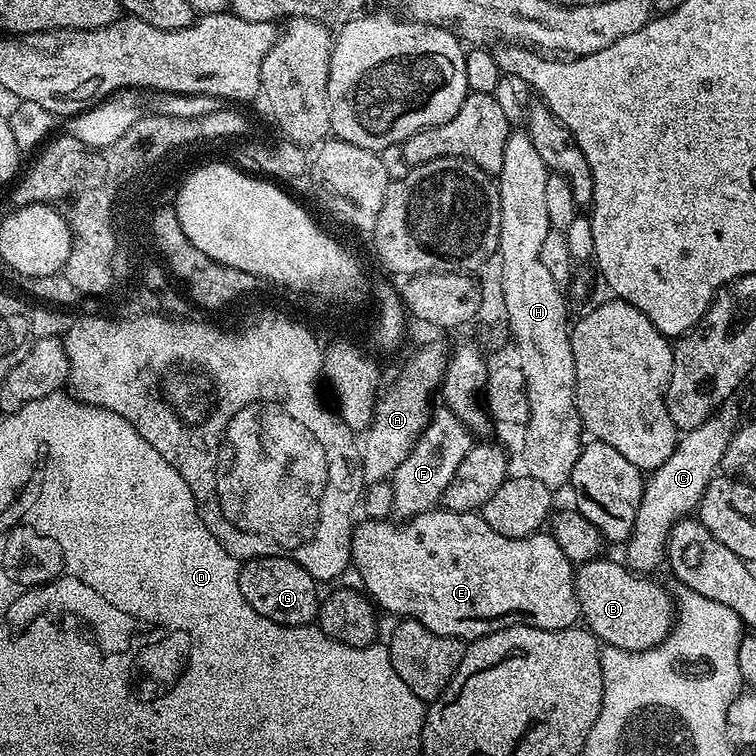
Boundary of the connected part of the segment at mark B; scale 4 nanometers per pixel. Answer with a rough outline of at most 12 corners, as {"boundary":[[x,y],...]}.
{"boundary":[[627,563],[575,569],[583,623],[641,652],[672,631],[674,596]]}

